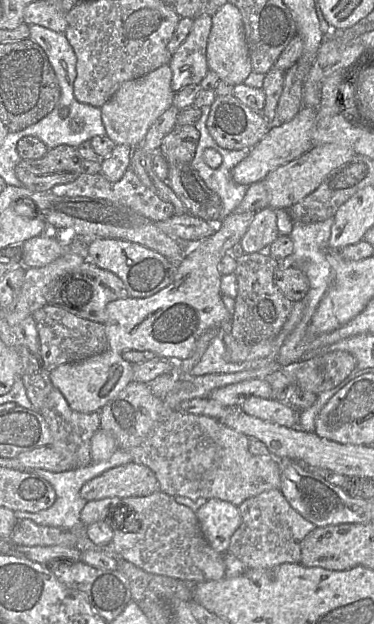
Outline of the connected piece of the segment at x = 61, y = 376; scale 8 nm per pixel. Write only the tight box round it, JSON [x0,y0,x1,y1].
[49,349,133,413]

